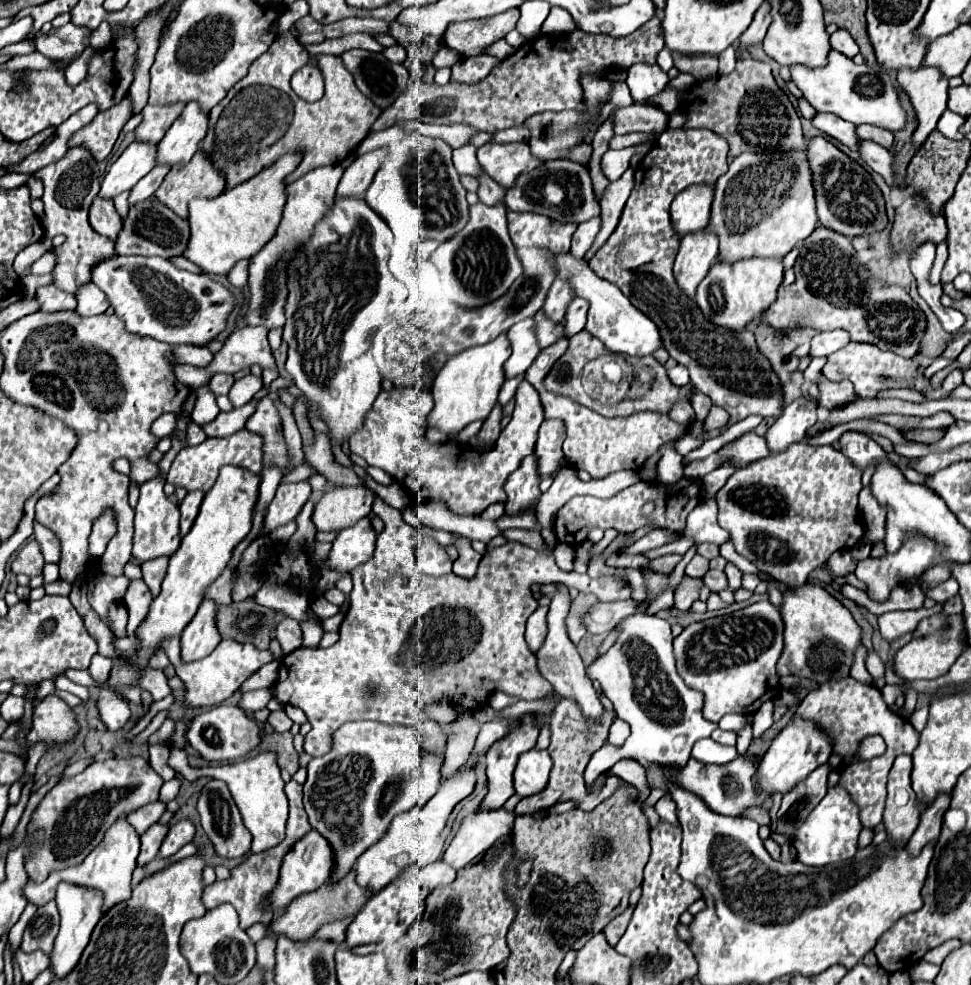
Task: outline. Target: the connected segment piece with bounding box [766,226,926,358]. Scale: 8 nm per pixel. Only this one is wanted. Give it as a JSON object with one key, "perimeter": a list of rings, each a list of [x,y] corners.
{"perimeter":[[[824,226],[818,230],[822,230],[822,236],[810,236],[802,242],[800,256],[794,264],[796,282],[778,290],[776,302],[766,310],[768,324],[778,330],[788,326],[788,322],[800,322],[800,326],[816,330],[844,328],[856,342],[870,342],[882,350],[912,358],[920,348],[926,328],[926,318],[918,304],[904,288],[882,286],[854,270],[850,238],[834,230],[824,230]]]}

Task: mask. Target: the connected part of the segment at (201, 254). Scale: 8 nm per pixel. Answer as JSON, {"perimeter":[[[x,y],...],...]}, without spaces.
{"perimeter":[[[286,154],[252,180],[238,184],[236,188],[226,190],[216,198],[192,200],[188,206],[190,238],[184,256],[190,262],[194,262],[204,274],[210,276],[218,274],[226,276],[236,262],[256,256],[262,250],[264,242],[268,242],[276,234],[282,208],[286,202],[284,178],[298,166],[298,162],[300,162],[298,154]]]}

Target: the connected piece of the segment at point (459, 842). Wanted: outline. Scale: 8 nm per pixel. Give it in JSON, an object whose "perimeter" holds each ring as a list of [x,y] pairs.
{"perimeter":[[[490,810],[490,812],[472,812],[452,838],[448,850],[444,852],[444,862],[460,870],[472,862],[478,854],[492,848],[492,844],[508,836],[514,826],[514,812]]]}

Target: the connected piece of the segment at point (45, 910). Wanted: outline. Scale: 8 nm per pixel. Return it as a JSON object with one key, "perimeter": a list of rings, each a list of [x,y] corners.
{"perimeter":[[[54,900],[40,906],[36,916],[24,930],[20,948],[24,952],[44,950],[46,954],[50,954],[52,946],[54,946],[54,938],[58,934],[58,922],[60,922],[60,916],[58,916],[58,908],[56,908]]]}

